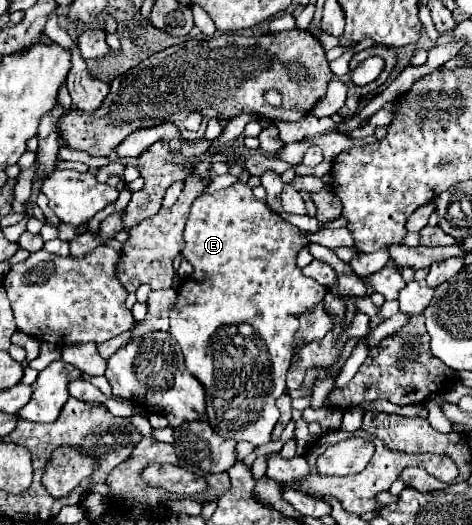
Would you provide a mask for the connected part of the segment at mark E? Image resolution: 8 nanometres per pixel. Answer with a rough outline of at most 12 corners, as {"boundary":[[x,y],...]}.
{"boundary":[[248,184],[192,204],[168,332],[222,438],[270,442],[326,286]]}

